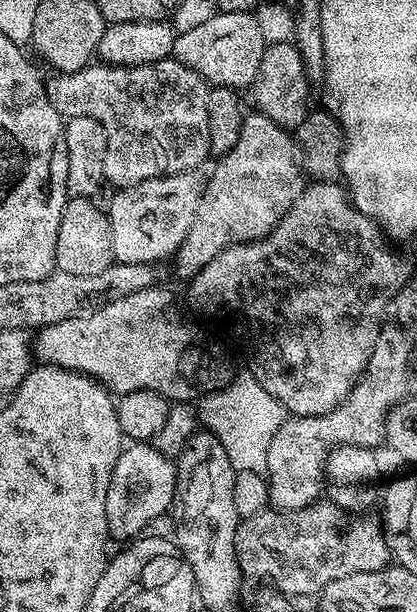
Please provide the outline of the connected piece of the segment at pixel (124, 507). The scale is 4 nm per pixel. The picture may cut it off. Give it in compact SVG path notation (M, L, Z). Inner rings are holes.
M127 445L120 460L116 460L116 468L108 484L108 500L104 504L109 537L137 539L152 520L169 515L176 501L177 479L175 459L169 454L161 454L157 445Z

